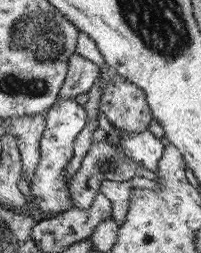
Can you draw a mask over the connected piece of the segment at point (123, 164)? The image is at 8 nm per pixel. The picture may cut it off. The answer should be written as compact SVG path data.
M110 135L105 141L93 143L85 155L80 169L69 182L72 206L87 209L99 194L102 180L123 182L137 176L137 162L118 150Z

